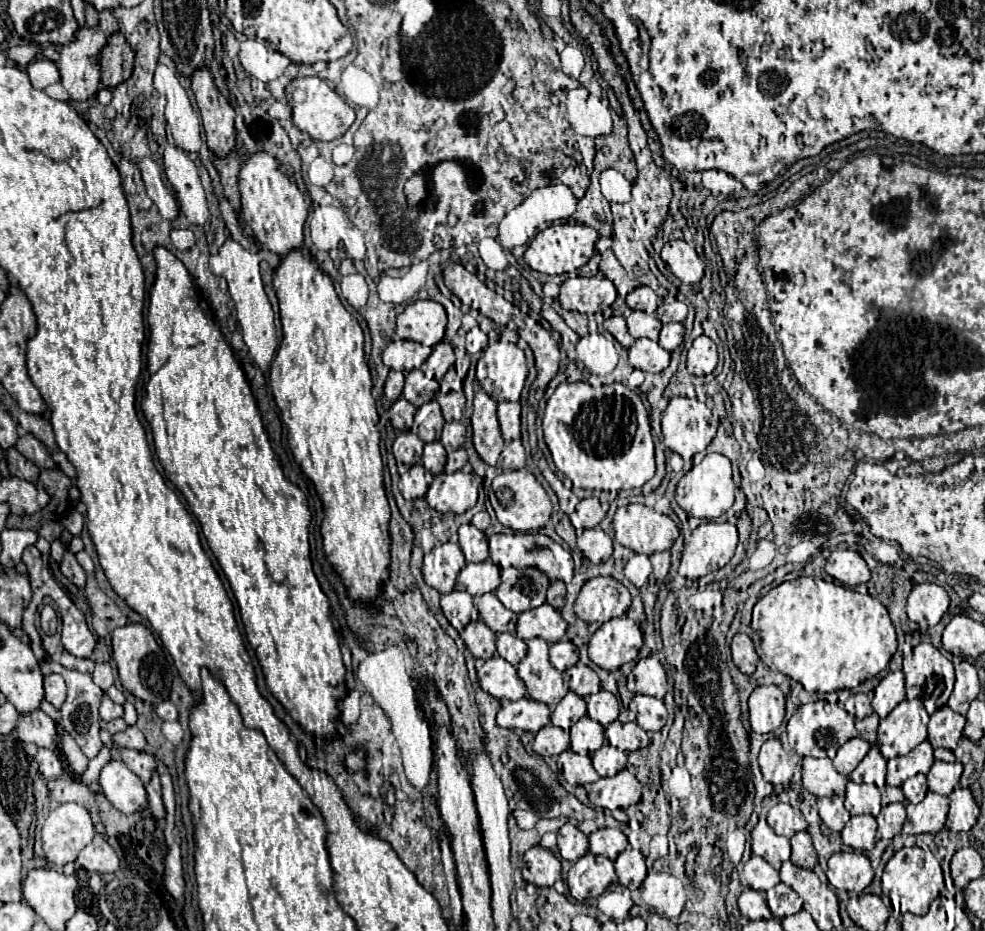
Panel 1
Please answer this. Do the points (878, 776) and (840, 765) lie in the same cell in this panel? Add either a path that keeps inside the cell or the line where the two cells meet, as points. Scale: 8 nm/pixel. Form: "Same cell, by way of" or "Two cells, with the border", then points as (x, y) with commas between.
Two cells, with the border (848, 777), (857, 768), (859, 762), (865, 758), (872, 745)

